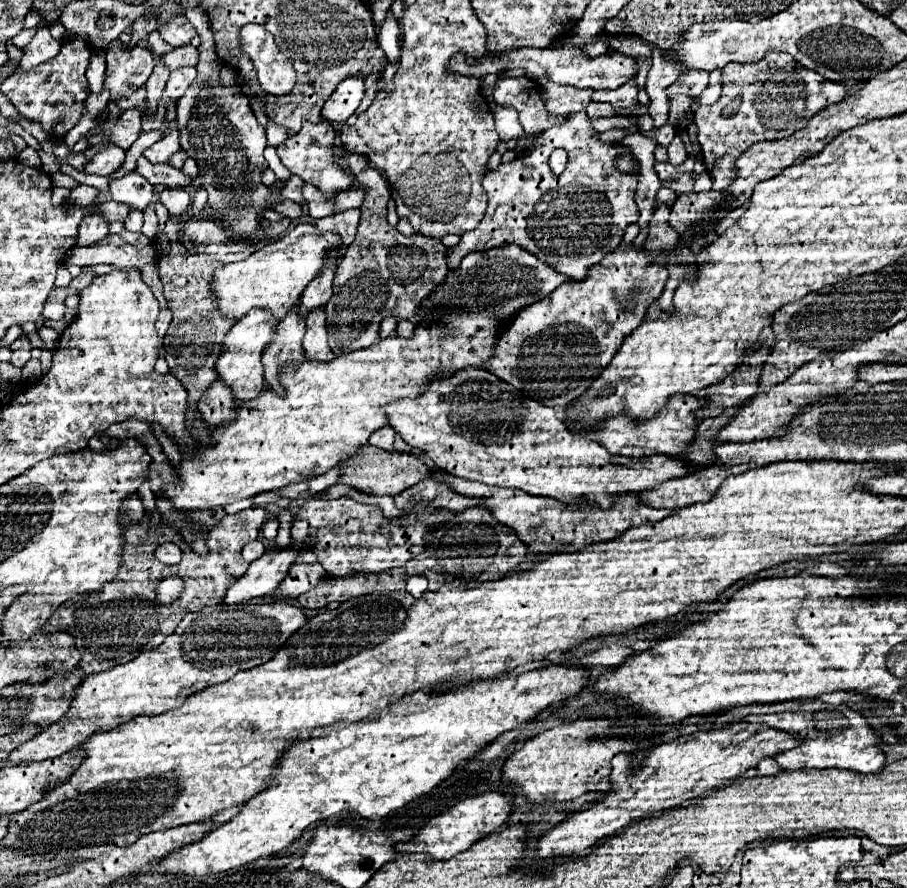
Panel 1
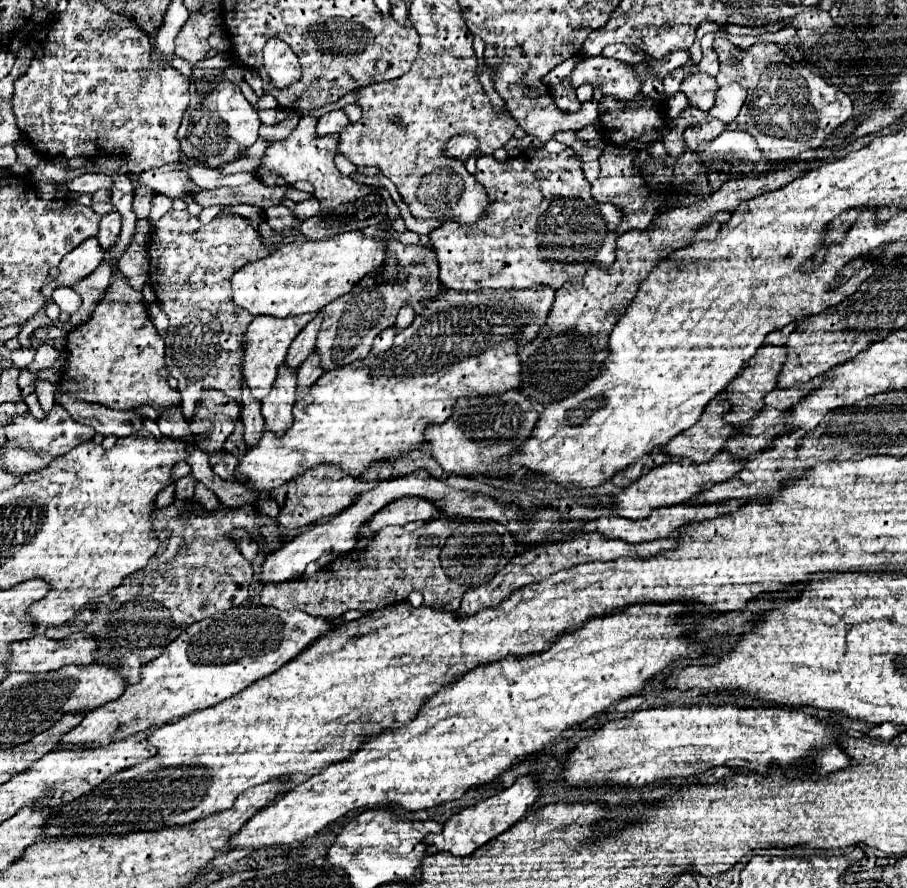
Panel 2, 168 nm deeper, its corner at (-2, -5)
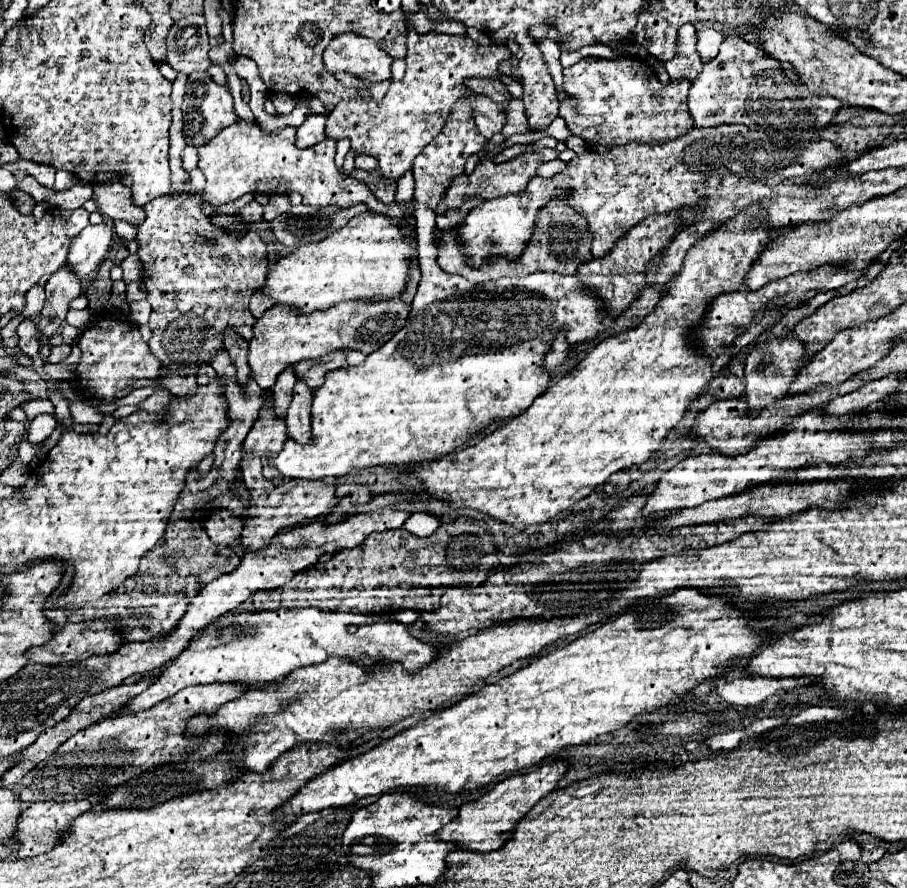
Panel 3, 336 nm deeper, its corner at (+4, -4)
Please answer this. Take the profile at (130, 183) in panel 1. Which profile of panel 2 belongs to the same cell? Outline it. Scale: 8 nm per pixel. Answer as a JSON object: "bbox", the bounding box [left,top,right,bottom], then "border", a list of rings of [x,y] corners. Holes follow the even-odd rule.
{"bbox":[97,210,122,250],"border":[[[117,210],[109,212],[107,216],[101,218],[101,224],[99,224],[99,234],[97,234],[97,240],[99,240],[99,246],[103,250],[109,250],[113,248],[113,244],[117,242],[117,236],[121,232],[122,217]]]}

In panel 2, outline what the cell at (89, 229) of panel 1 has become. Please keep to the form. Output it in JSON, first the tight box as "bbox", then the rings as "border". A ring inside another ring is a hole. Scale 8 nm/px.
{"bbox":[55,238,103,286],"border":[[[97,238],[85,240],[81,246],[77,246],[73,252],[69,252],[61,264],[59,274],[55,276],[57,286],[75,286],[79,280],[95,272],[95,268],[103,260],[103,250],[97,242]]]}

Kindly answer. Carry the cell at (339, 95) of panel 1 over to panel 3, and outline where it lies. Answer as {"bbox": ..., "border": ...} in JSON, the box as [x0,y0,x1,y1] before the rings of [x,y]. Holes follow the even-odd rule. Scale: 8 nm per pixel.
{"bbox":[295,115,325,149],"border":[[[309,115],[303,125],[297,127],[297,141],[295,145],[305,149],[305,147],[313,147],[319,141],[325,139],[325,115]]]}

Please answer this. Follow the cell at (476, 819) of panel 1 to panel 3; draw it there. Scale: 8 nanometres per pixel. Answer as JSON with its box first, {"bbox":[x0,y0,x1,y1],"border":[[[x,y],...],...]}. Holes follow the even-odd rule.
{"bbox":[435,761,567,853],"border":[[[555,761],[555,763],[535,769],[531,773],[507,777],[505,781],[501,781],[499,785],[495,785],[489,791],[489,797],[485,795],[477,801],[469,801],[469,803],[461,805],[459,817],[455,821],[451,821],[447,827],[443,827],[435,837],[441,841],[447,841],[447,843],[455,843],[459,849],[475,851],[475,853],[487,853],[487,851],[499,849],[511,837],[515,823],[523,815],[527,815],[527,811],[531,811],[531,807],[541,797],[545,797],[547,793],[551,793],[557,787],[557,781],[563,777],[565,769],[567,769],[565,761]]]}

